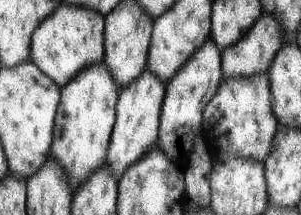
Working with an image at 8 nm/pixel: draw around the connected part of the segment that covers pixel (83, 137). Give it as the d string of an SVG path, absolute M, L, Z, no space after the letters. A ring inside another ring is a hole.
M102 62L82 69L68 85L60 89L60 93L50 153L58 161L60 169L68 173L72 191L76 191L94 169L100 169L106 163L119 91L106 62Z

